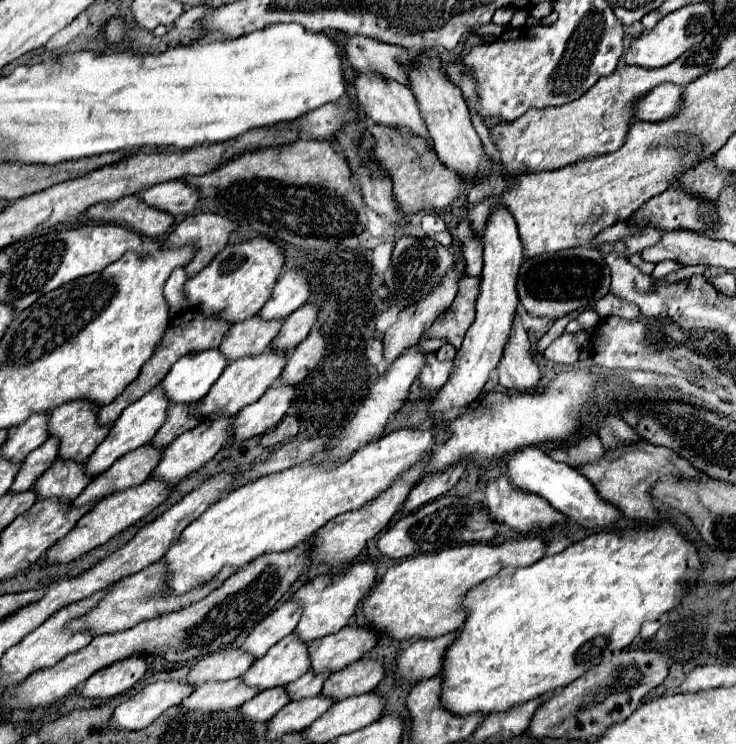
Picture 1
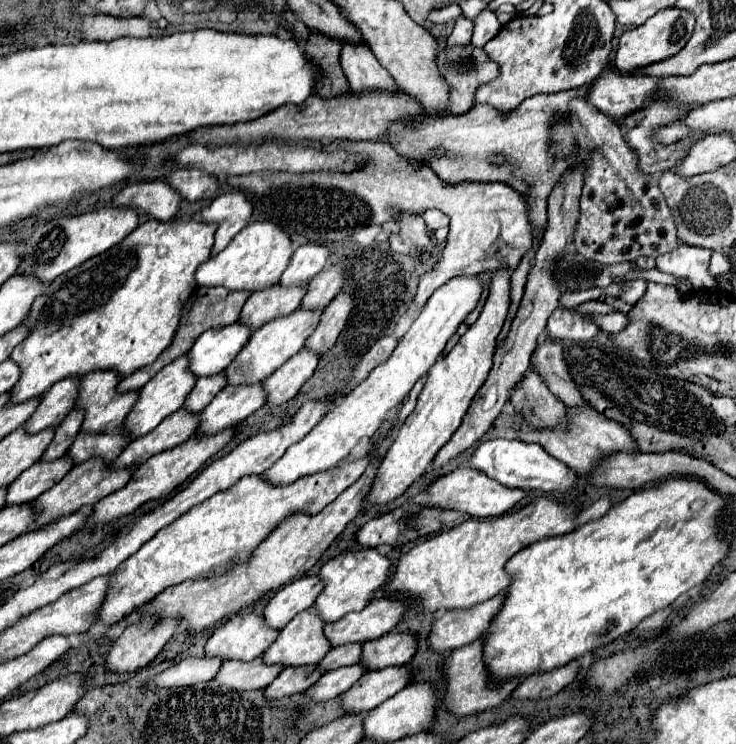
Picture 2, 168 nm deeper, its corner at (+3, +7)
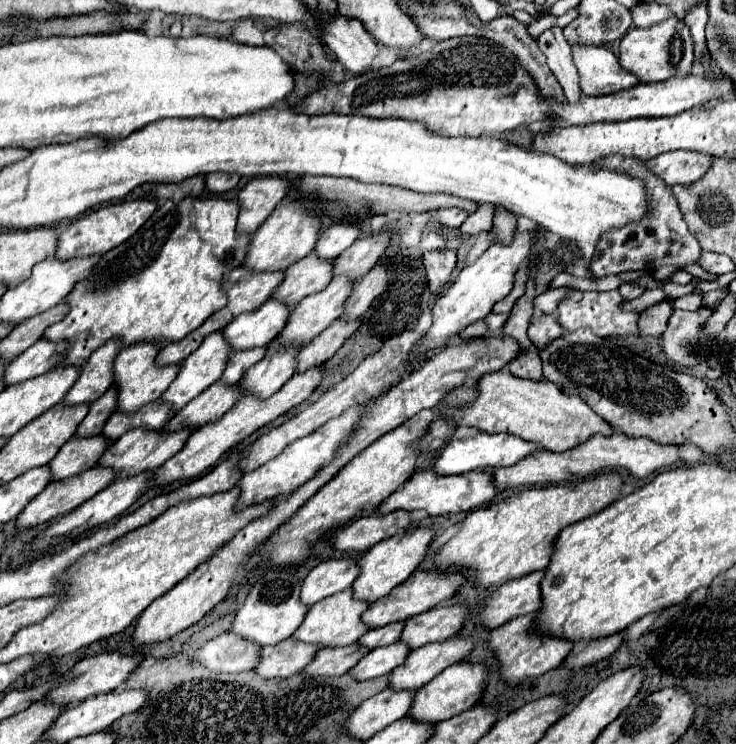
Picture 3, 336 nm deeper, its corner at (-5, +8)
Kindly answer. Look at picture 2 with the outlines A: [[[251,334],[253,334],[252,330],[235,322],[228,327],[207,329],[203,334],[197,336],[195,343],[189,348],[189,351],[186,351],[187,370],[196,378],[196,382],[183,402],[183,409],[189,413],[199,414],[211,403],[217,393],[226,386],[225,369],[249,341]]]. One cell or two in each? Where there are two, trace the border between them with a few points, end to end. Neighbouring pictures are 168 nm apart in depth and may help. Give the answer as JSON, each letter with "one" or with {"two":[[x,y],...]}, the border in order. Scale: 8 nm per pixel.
{"A":{"two":[[224,372],[215,374],[212,377],[199,377],[196,380]]}}

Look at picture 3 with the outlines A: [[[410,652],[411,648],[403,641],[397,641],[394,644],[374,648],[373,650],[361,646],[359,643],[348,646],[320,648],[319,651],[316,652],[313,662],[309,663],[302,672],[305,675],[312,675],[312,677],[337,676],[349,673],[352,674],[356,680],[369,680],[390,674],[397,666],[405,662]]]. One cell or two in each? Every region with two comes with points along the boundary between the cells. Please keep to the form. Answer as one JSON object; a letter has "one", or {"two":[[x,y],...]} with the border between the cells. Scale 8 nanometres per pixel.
{"A":{"two":[[370,651],[359,661],[349,672]]}}

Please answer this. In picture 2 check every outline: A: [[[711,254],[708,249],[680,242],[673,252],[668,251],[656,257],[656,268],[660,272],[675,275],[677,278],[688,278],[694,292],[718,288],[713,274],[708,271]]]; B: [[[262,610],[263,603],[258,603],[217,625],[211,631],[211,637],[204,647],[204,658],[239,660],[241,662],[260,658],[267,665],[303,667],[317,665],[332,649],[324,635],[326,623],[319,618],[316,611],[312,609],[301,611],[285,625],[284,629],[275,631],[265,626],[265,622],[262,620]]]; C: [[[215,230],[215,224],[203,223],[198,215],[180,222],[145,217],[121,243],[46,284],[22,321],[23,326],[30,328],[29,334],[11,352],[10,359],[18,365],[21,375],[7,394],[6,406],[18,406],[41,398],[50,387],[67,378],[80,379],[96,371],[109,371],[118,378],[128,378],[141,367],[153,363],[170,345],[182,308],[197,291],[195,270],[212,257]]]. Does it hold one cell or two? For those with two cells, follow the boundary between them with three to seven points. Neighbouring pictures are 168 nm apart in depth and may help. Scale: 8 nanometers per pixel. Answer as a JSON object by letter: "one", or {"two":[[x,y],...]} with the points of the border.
{"A":"one","B":{"two":[[278,631],[276,637],[260,655],[260,658]]},"C":"one"}

